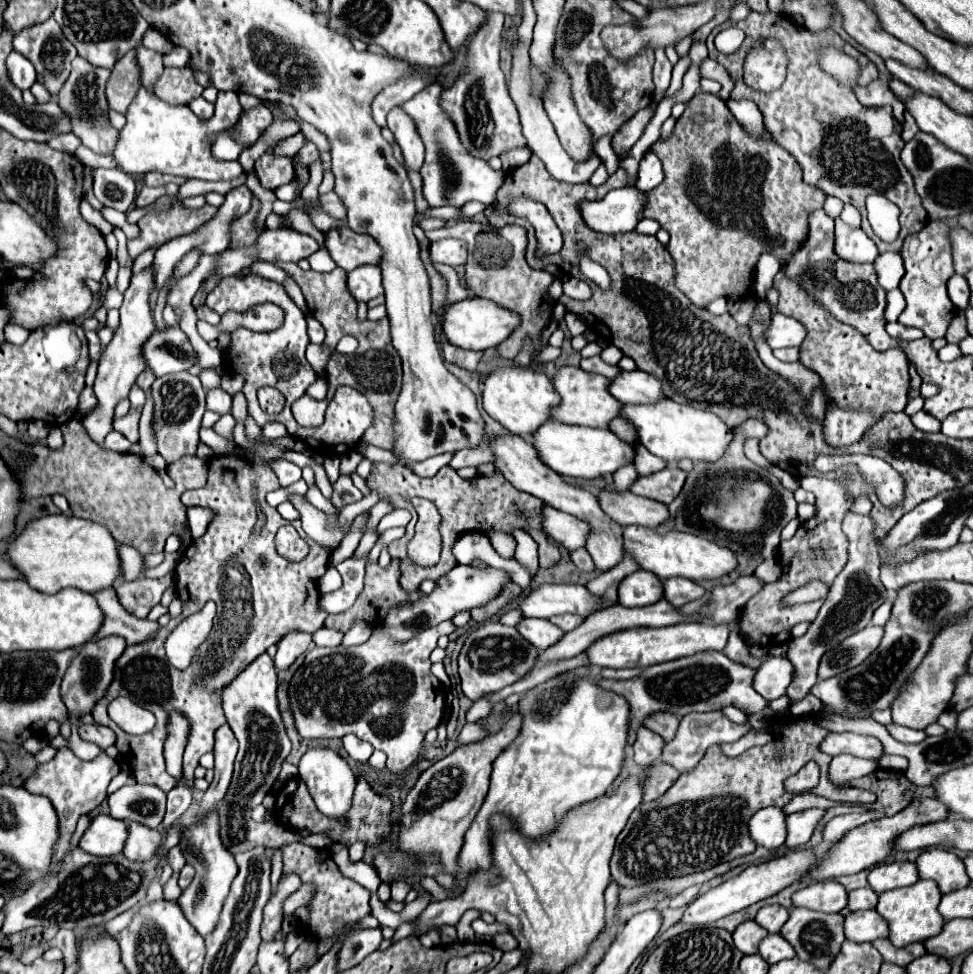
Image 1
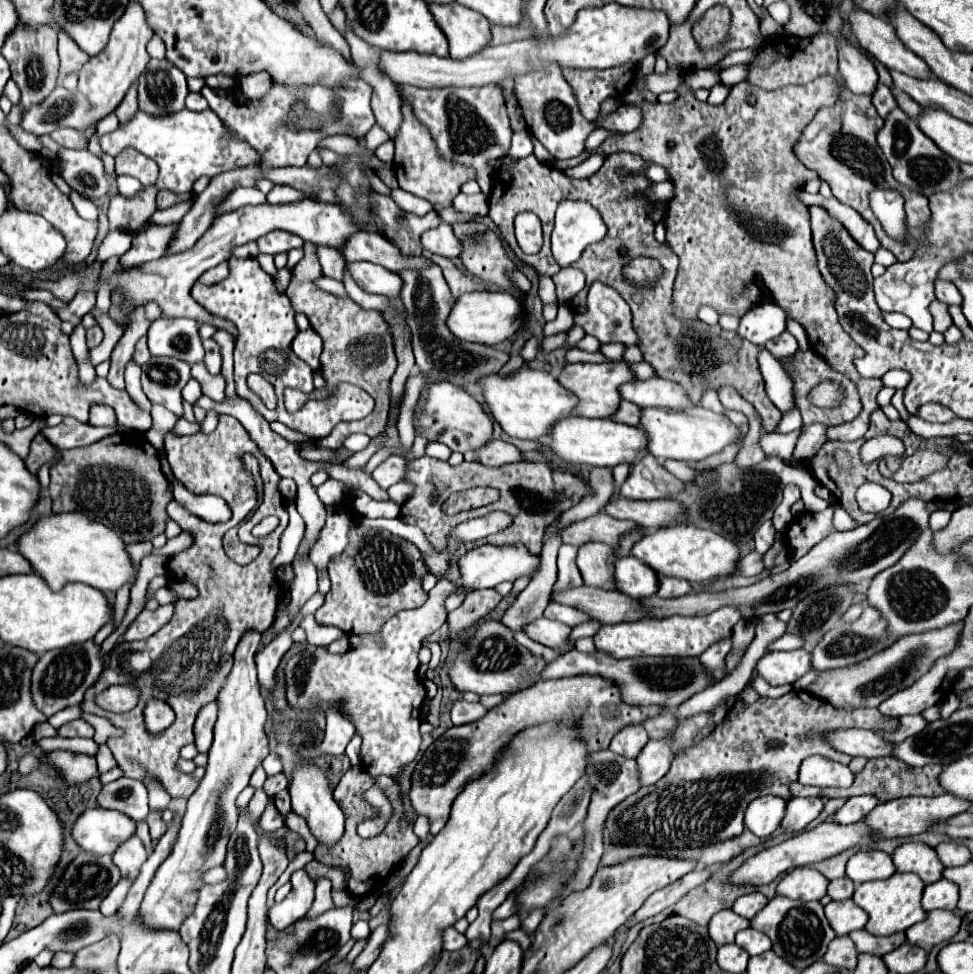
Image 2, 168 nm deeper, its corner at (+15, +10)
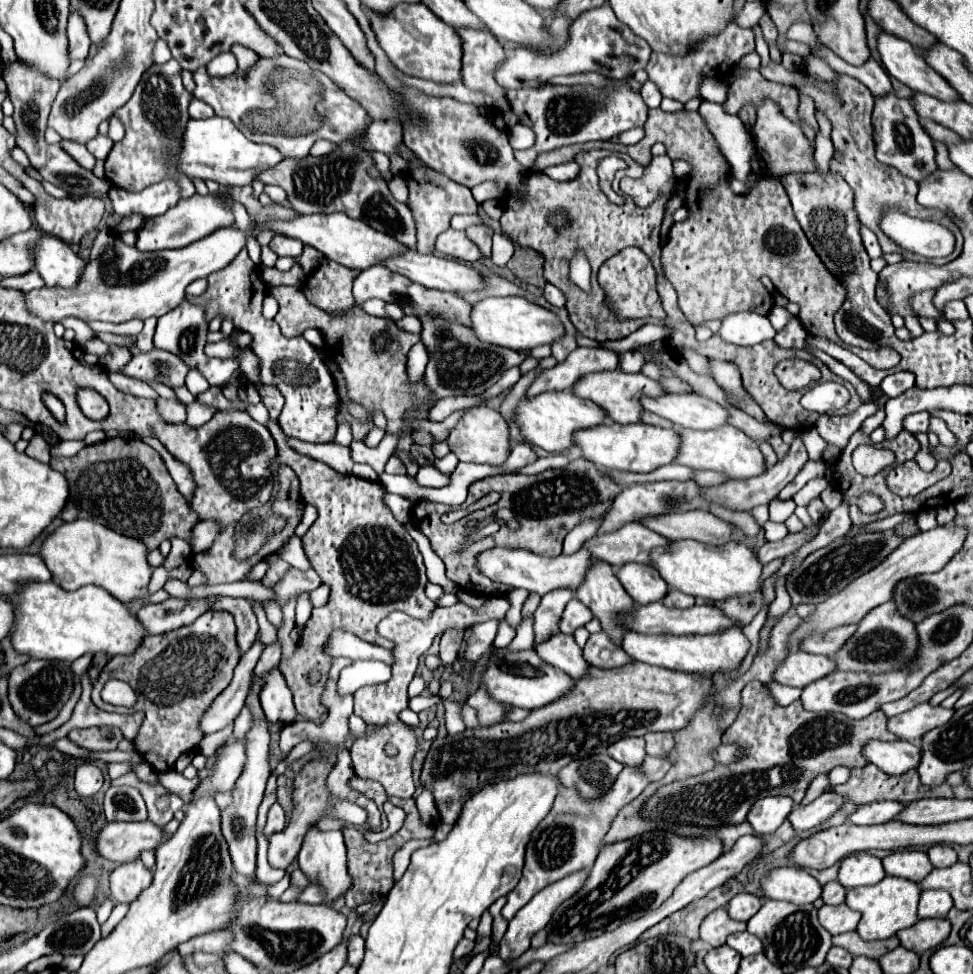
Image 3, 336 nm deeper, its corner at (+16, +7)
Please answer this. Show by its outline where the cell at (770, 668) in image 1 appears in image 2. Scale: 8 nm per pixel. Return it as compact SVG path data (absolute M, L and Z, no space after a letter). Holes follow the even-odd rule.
M797 649L797 651L769 651L757 663L759 675L769 685L795 683L799 677L803 677L811 669L813 669L811 667L811 653L807 653L805 649Z

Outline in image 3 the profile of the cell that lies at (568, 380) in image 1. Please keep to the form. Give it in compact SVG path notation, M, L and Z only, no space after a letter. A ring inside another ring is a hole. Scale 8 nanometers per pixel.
M604 370L604 372L594 372L588 376L582 376L574 386L572 392L578 398L586 398L592 400L596 406L600 406L606 412L606 418L612 422L620 422L620 424L630 424L630 422L638 422L640 420L640 396L660 396L664 394L664 390L660 388L660 384L656 380L646 378L644 374L628 374L622 370Z

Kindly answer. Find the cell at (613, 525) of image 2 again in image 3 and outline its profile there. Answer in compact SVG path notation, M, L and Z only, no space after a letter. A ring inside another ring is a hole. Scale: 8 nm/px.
M640 522L624 524L614 532L598 534L584 542L594 558L606 560L612 566L622 566L628 562L650 562L648 552L656 546L666 546L668 540Z

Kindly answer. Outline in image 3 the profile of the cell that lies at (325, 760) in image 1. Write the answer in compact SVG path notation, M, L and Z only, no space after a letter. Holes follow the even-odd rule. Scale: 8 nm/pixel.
M312 826L304 836L298 864L312 884L320 884L326 890L330 900L336 900L350 888L341 830L322 832Z

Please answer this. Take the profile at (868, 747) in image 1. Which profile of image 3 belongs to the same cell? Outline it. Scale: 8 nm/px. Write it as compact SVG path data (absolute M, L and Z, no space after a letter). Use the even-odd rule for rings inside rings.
M870 740L862 748L862 756L866 762L876 764L880 770L892 776L900 776L908 772L910 768L916 768L920 762L920 746L910 744L910 742L880 742L880 740Z

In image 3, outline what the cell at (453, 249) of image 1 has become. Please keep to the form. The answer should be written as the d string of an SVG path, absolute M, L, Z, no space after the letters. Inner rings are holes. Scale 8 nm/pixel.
M448 228L446 232L442 232L438 238L436 238L436 244L434 244L434 250L438 254L444 254L448 258L456 258L456 260L466 260L466 262L476 262L480 260L480 250L476 248L476 244L472 244L464 232L458 232L458 230L452 230Z

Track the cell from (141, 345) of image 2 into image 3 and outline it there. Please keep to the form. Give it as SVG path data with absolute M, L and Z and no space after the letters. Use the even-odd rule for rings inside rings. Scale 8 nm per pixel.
M148 318L144 322L144 330L136 336L136 350L138 352L150 352L152 346L152 336L154 336L154 328L156 328L156 318Z

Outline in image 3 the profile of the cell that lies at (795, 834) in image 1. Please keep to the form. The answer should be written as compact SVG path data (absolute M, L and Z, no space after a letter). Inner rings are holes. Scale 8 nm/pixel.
M824 792L814 802L806 804L806 806L796 806L790 812L788 820L792 822L794 830L810 830L810 828L818 826L820 822L824 822L828 816L832 816L842 804L844 804L842 796L838 796L834 792Z

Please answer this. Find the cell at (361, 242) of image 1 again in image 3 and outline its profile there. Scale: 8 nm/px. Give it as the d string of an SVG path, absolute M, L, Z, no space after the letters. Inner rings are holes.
M404 250L398 256L390 256L388 260L382 260L380 264L386 266L388 270L392 270L396 274L402 274L408 280L412 280L416 284L422 284L426 288L432 288L432 290L470 292L470 290L480 290L484 286L482 276L474 268L470 268L470 266L458 262L458 260L450 260L450 258L434 256L434 254L420 254L420 252L414 252L414 250Z

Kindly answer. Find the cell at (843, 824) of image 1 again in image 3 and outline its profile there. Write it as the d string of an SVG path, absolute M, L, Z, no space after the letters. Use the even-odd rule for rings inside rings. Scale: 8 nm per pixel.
M876 802L876 804L862 804L856 808L856 812L852 812L848 816L848 822L852 824L884 824L890 822L900 810L904 808L904 804L896 804L896 802Z

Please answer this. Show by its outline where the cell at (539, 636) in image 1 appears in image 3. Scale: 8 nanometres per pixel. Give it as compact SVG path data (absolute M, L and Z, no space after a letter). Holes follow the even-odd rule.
M556 632L550 640L538 642L534 650L544 662L564 670L572 678L582 678L588 668L588 662L582 658L582 650L574 642L574 636Z

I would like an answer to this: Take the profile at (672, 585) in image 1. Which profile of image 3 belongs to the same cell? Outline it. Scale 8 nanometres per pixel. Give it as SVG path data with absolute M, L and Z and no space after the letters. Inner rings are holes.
M668 590L668 594L662 600L666 606L674 606L674 608L690 608L694 606L694 598L684 594L684 592L676 592L676 590Z

